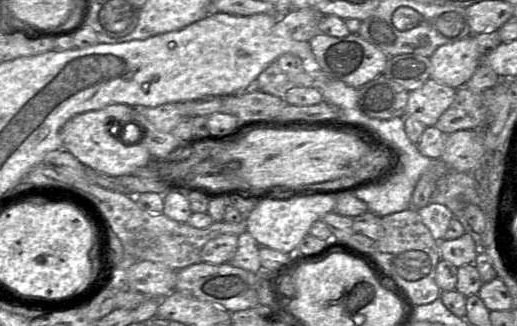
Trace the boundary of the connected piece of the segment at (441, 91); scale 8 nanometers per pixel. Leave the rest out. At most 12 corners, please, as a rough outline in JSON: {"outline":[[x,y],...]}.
{"outline":[[429,78],[409,91],[406,115],[433,126],[456,90]]}

